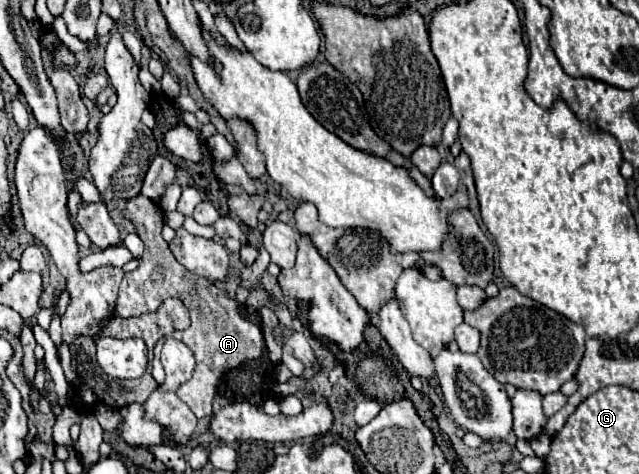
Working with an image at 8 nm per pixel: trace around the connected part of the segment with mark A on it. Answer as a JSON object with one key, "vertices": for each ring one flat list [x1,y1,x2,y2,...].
{"vertices":[[138,195,128,201,124,215,136,225,138,235,142,237,146,249,140,257,140,265,136,271,126,273,124,281,118,291,114,317,136,317,142,313,152,313,158,309,158,305,168,297,178,297,186,309,190,311,192,325,186,331,180,331,180,341,184,341,196,355,196,371,194,377,178,387,178,397,192,409,192,413,198,419,212,417,212,403,216,395,216,387,220,383,220,377,232,369,238,367,244,359,256,359,262,353,262,329,248,319,242,319,244,307,230,297,224,295,216,285,210,285,204,277,194,277,194,273,186,271,172,255,168,243,162,239,160,229,164,225,162,209,152,203,148,197]]}

